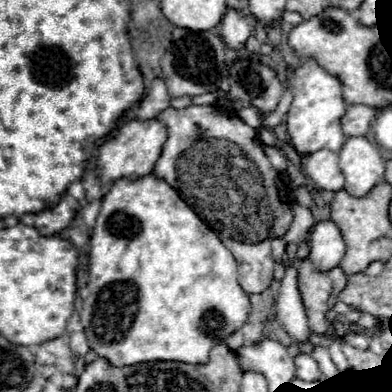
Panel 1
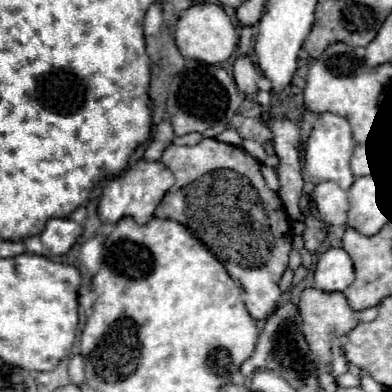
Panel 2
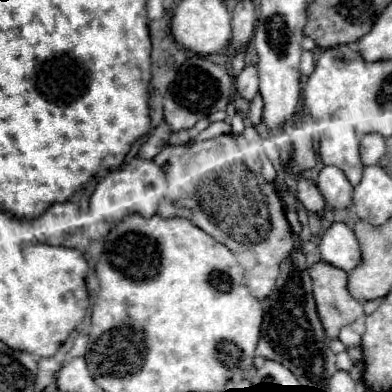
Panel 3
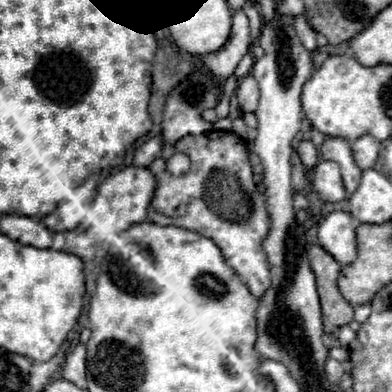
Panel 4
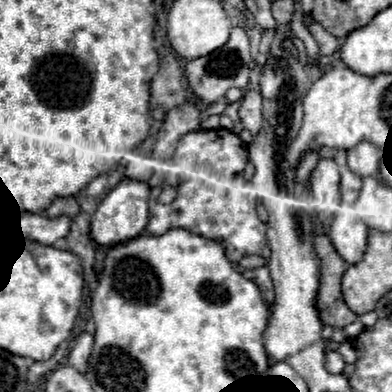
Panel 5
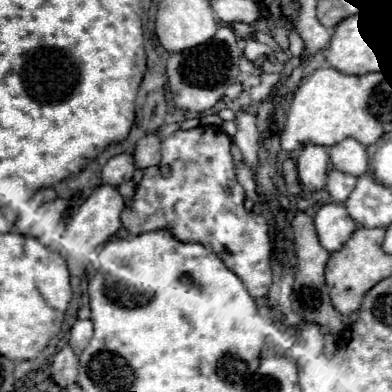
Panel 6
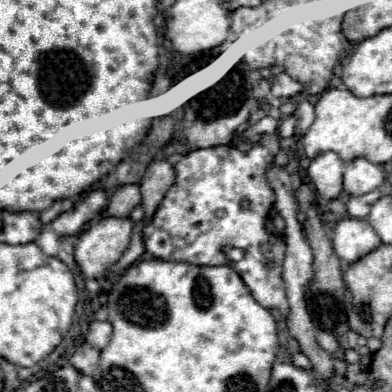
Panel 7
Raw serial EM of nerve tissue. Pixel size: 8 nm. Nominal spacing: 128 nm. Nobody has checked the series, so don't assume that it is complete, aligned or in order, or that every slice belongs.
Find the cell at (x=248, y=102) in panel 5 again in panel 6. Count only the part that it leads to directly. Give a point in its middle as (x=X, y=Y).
(x=247, y=137)

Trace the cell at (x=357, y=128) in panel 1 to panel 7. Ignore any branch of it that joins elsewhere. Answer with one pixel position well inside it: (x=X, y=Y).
(x=362, y=176)

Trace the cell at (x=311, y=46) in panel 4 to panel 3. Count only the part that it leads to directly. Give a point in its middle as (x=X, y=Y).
(x=308, y=66)

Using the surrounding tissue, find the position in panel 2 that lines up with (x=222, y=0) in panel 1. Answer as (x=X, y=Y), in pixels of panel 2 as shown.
(x=235, y=30)

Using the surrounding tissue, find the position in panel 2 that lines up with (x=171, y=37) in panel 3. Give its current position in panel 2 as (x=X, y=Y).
(x=171, y=50)

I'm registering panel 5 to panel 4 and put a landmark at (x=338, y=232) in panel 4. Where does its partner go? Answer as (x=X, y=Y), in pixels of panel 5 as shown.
(x=343, y=235)

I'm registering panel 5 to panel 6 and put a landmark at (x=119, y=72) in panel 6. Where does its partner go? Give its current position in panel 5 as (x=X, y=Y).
(x=131, y=79)

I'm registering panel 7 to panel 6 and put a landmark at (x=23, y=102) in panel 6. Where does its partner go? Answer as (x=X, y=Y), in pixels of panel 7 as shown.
(x=36, y=103)

